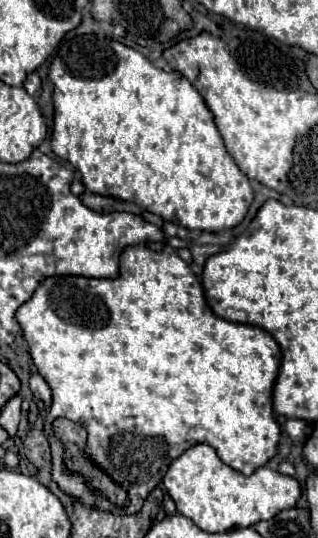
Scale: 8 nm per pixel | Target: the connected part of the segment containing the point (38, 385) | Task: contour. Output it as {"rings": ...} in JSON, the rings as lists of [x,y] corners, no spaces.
{"rings":[[[38,372],[33,373],[33,375],[29,377],[29,389],[31,389],[33,395],[39,397],[41,401],[49,401],[49,399],[51,399],[51,389],[49,389],[49,385],[45,383],[45,379],[43,379]]]}

